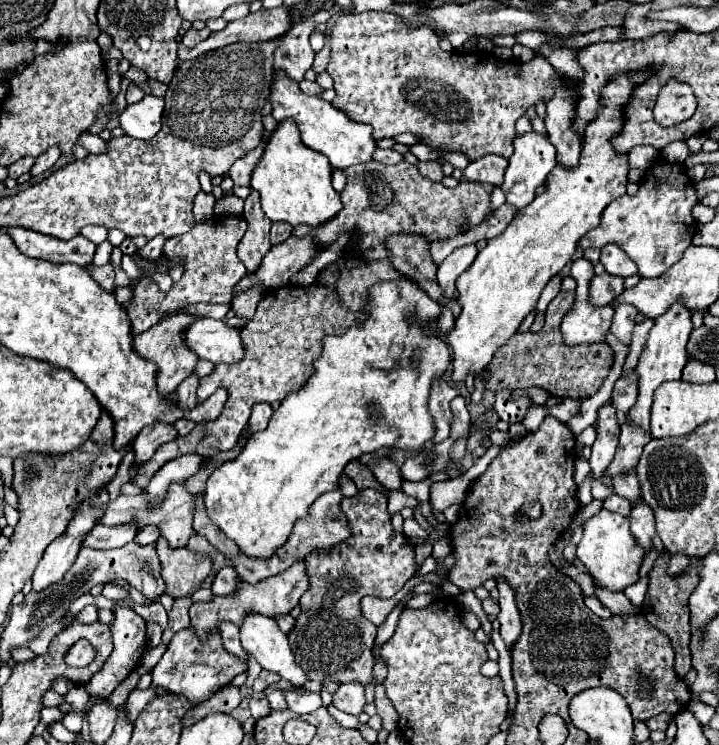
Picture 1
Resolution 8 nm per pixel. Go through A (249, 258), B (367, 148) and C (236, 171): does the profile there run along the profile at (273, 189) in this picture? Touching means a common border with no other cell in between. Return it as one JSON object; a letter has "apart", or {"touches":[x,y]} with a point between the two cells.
{"A":{"touches":[261,205]},"B":{"touches":[306,144]},"C":{"touches":[258,161]}}

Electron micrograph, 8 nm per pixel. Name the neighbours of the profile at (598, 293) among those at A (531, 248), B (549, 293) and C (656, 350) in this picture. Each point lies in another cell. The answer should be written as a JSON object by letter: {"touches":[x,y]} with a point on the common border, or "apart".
{"A":"apart","B":"apart","C":"apart"}

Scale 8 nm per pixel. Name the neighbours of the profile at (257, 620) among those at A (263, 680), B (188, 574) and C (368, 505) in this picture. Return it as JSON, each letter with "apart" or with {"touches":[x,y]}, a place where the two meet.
{"A":{"touches":[272,672]},"B":"apart","C":{"touches":[295,658]}}

